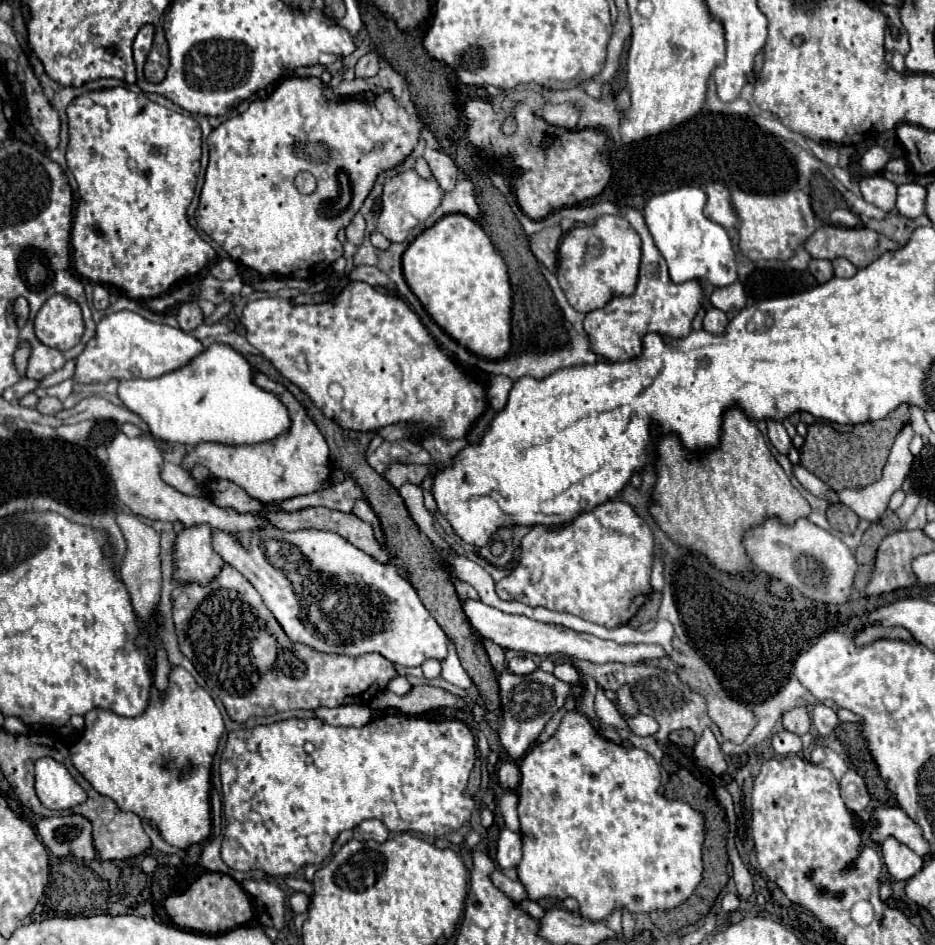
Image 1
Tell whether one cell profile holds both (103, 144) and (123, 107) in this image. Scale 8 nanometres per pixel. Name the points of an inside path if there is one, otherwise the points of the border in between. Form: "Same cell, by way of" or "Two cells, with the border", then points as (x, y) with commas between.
Same cell, by way of (117, 126)

